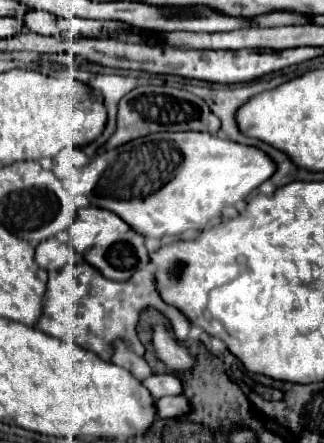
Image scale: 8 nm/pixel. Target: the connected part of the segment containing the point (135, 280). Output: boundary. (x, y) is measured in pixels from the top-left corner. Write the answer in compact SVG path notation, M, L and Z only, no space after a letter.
M80 261L80 269L76 265L66 265L60 271L48 273L46 293L44 293L44 311L36 321L36 329L48 333L52 337L60 337L62 341L76 343L88 351L94 351L100 359L110 361L112 357L112 341L124 339L132 345L136 355L144 355L144 345L136 335L136 325L140 313L146 307L154 307L160 311L172 325L172 333L178 341L184 341L190 331L190 321L174 307L168 307L160 295L156 295L156 283L152 281L152 271L138 271L132 279L124 283L116 283L112 279L104 279L100 271L96 271L86 261Z

